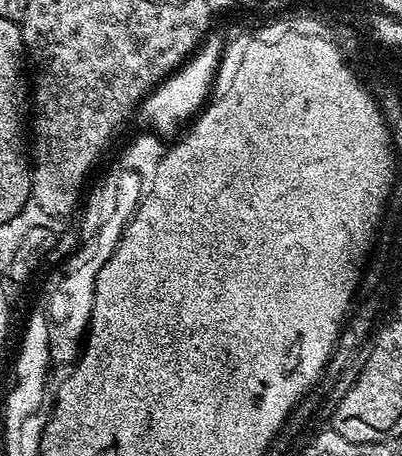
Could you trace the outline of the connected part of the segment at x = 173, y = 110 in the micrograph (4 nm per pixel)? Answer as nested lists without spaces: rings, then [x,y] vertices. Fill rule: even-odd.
[[[212,28],[195,51],[170,76],[140,102],[139,116],[150,126],[154,134],[170,137],[187,119],[192,120],[206,104],[216,80],[217,69],[227,44],[227,33]]]

